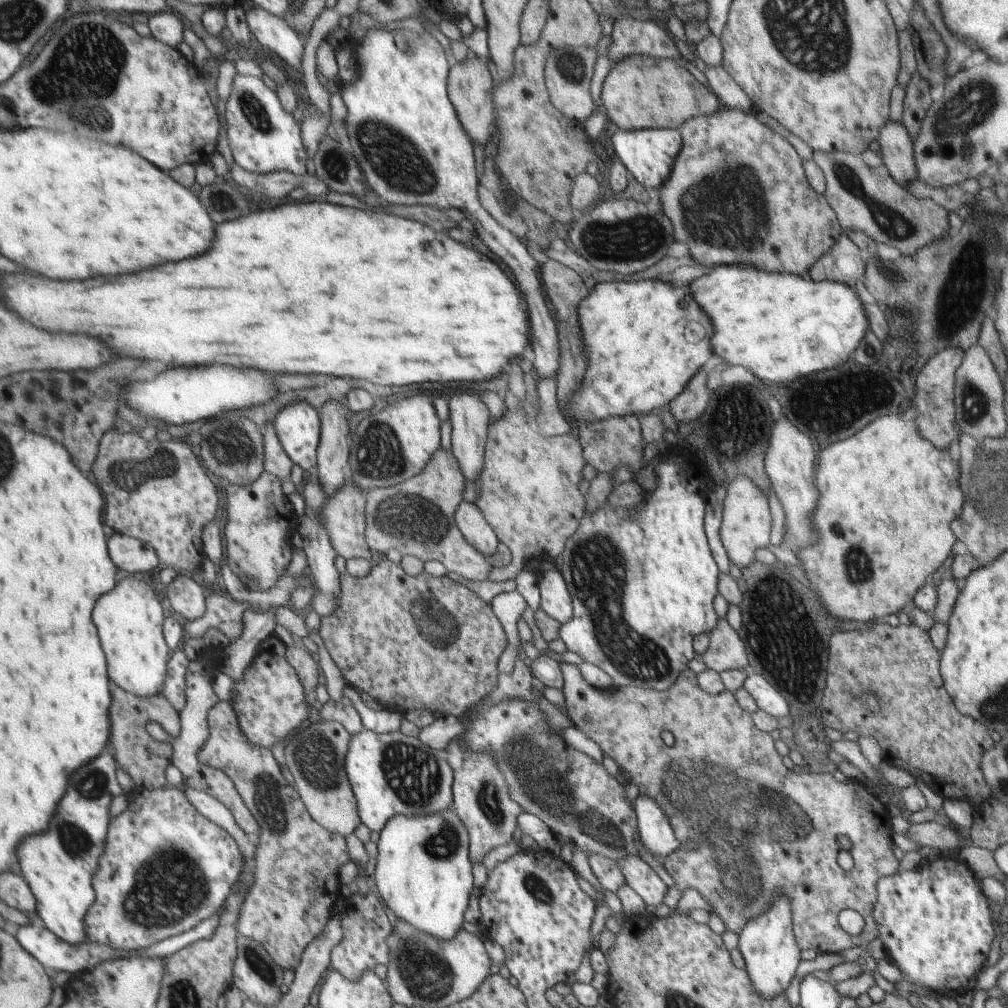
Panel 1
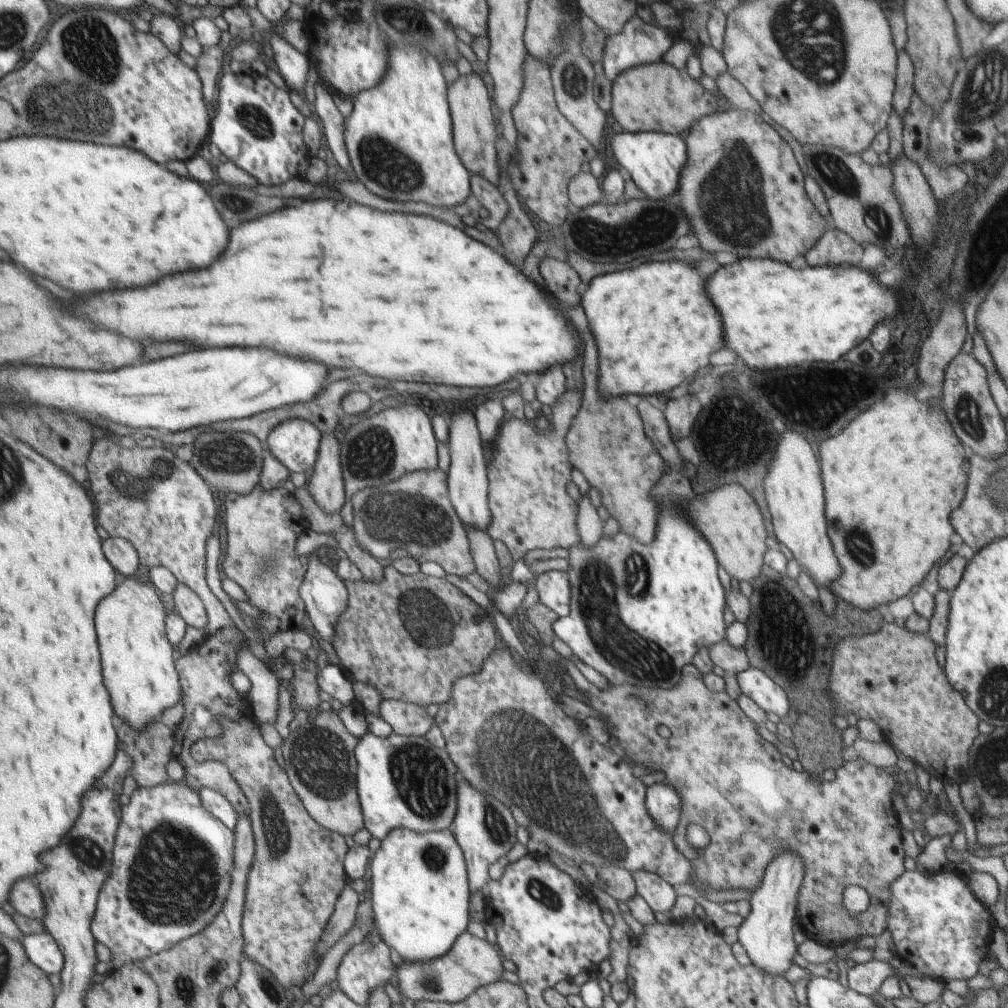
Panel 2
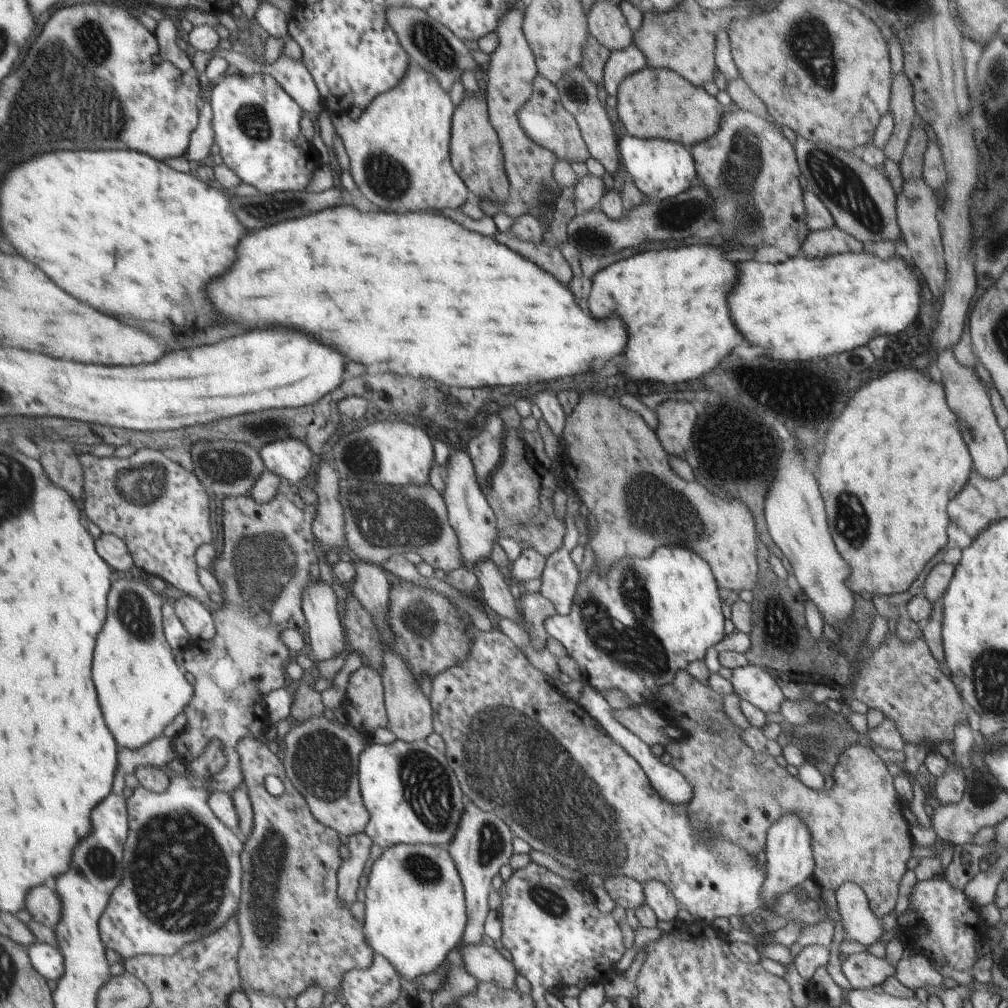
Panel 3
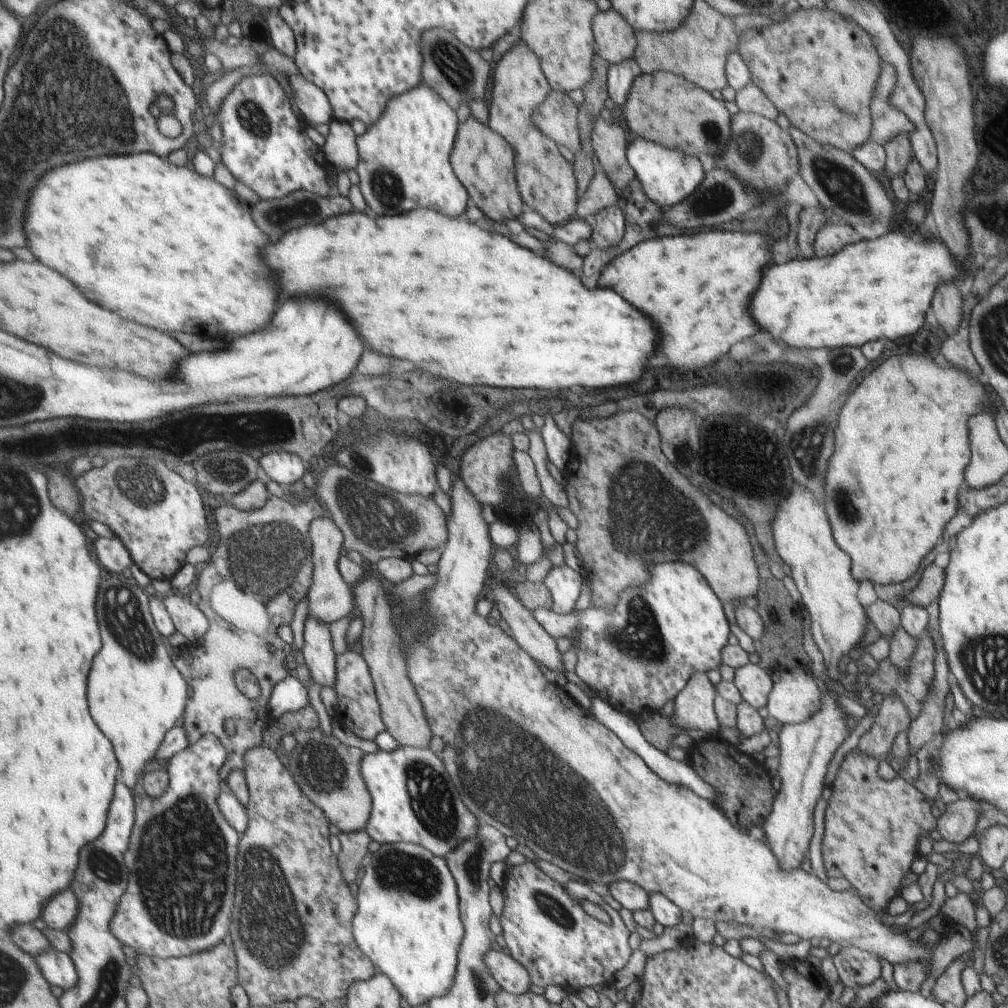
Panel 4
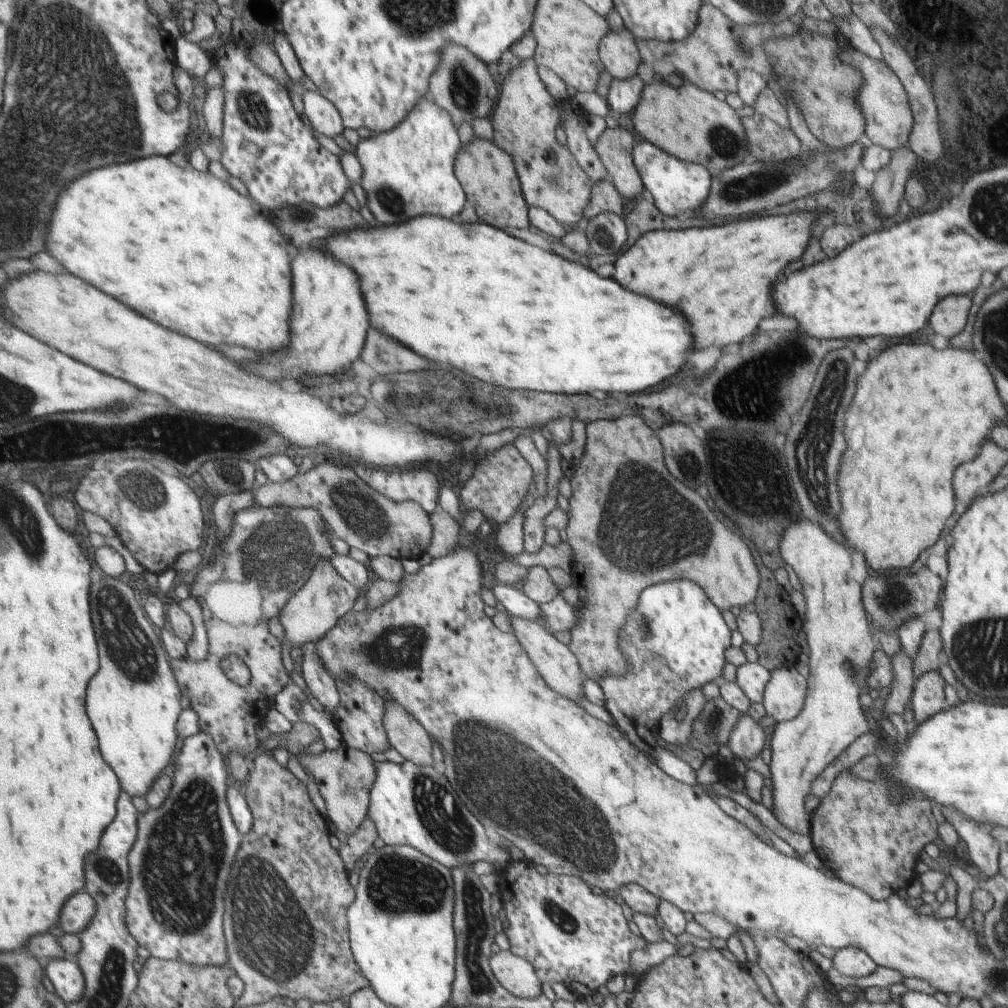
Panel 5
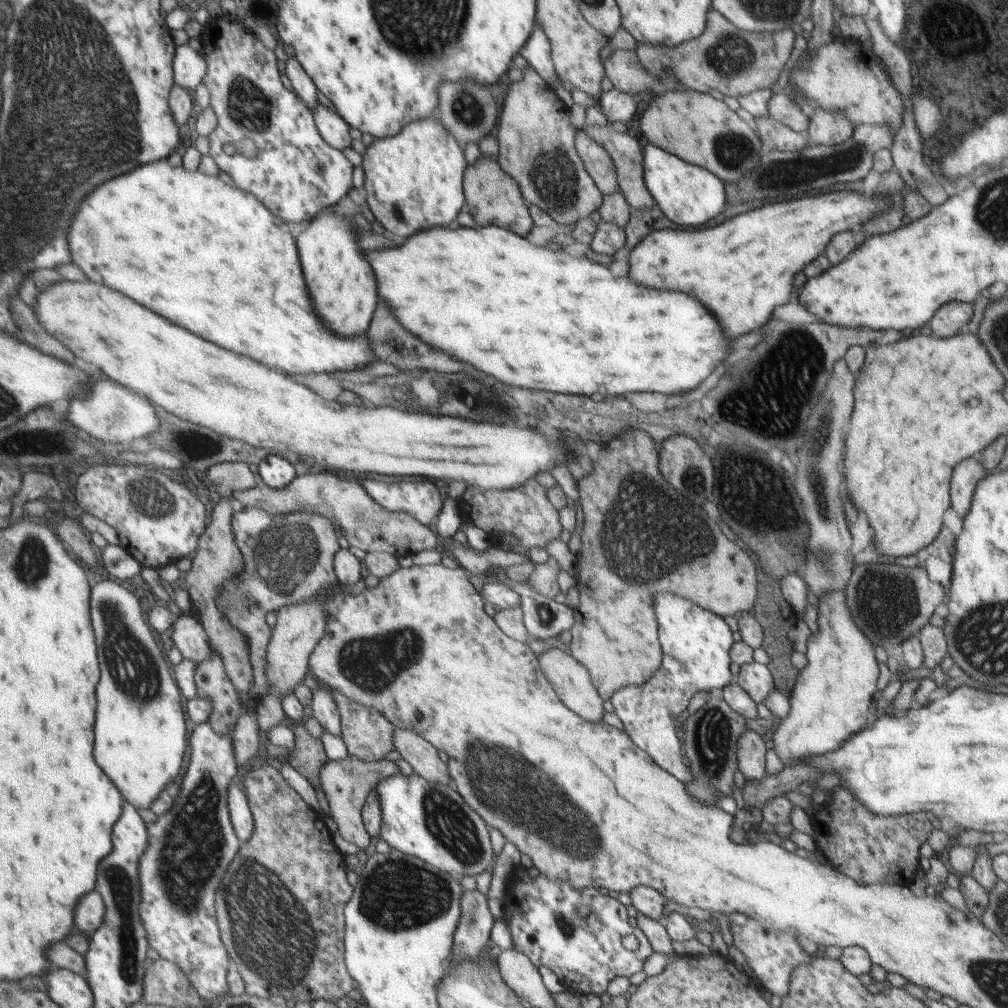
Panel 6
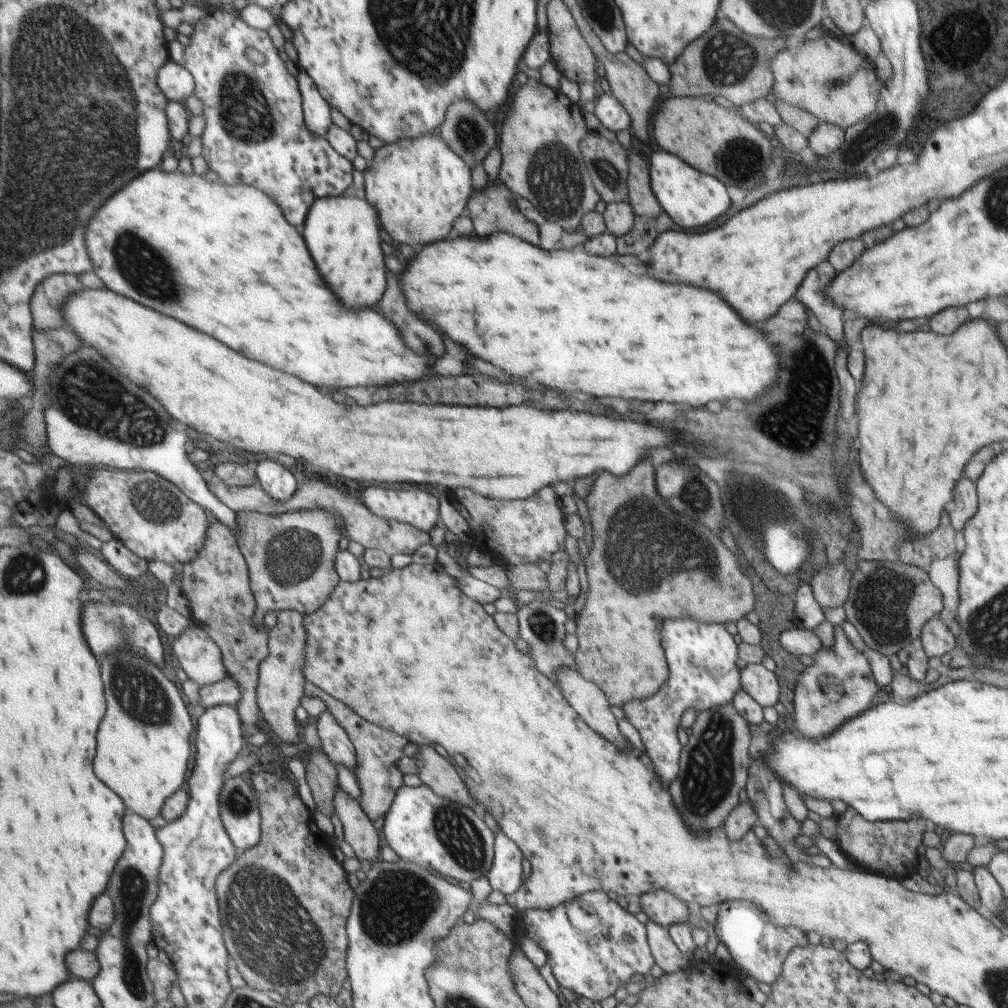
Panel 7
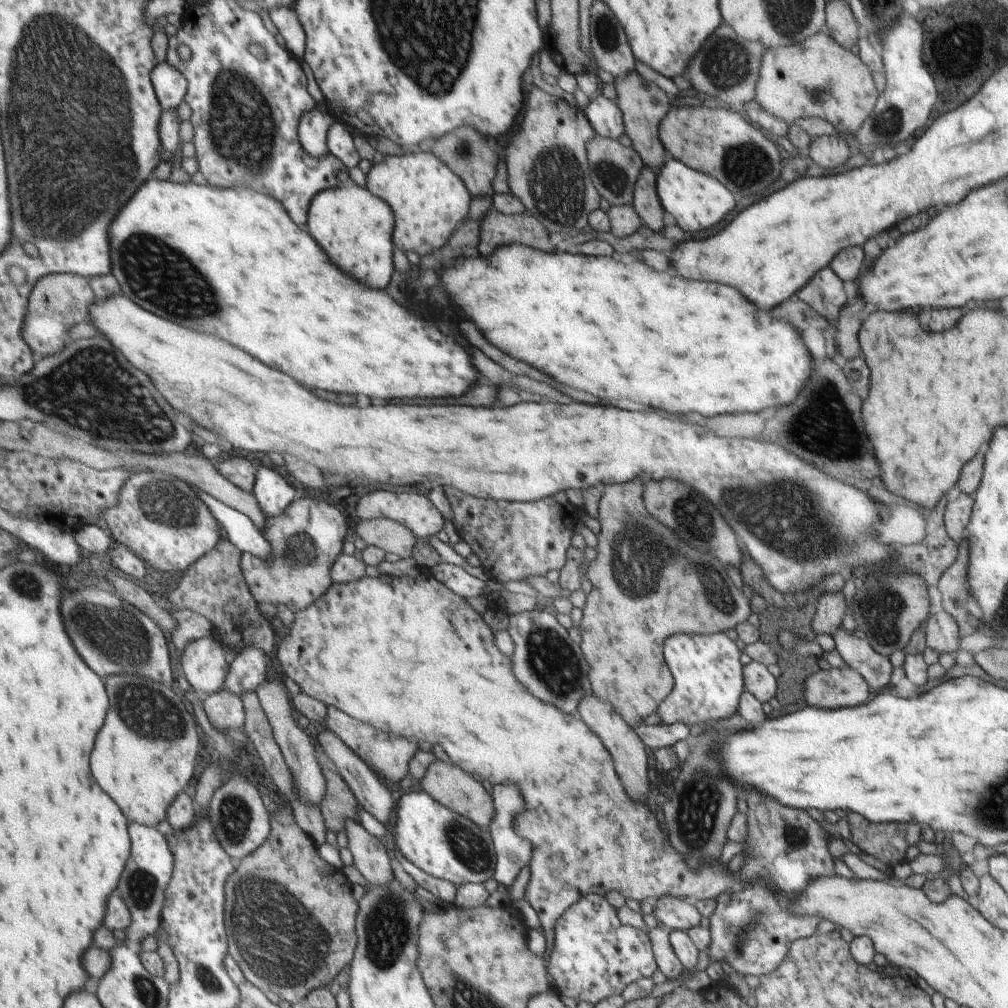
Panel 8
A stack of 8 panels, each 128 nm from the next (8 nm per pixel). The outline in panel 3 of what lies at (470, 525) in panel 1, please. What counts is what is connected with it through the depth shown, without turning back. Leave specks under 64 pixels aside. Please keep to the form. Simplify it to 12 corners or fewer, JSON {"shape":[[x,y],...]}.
{"shape":[[481,559],[472,572],[482,589],[482,605],[519,621],[504,570]]}

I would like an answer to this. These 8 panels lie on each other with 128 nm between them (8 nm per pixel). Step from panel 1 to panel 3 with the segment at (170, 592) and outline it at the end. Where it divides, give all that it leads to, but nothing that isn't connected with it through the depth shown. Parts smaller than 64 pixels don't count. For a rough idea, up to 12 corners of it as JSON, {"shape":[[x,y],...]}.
{"shape":[[183,594],[176,613],[193,640],[218,640],[211,610]]}

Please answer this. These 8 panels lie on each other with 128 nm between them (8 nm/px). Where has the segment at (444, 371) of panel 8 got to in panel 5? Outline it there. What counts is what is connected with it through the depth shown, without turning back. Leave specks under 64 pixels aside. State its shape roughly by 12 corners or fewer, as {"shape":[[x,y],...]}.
{"shape":[[149,156],[69,182],[49,254],[205,344],[289,344],[265,209]]}

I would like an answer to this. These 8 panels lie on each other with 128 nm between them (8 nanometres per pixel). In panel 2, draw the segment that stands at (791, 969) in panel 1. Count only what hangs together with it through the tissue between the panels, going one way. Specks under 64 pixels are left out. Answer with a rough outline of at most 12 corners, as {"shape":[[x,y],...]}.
{"shape":[[788,849],[768,862],[737,942],[762,973],[795,958],[793,908],[804,863]]}

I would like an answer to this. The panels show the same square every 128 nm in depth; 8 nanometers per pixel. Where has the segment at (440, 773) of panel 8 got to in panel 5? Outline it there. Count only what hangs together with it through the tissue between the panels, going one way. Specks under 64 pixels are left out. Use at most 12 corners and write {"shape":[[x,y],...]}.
{"shape":[[384,700],[388,744],[404,760],[434,767],[432,741],[395,700]]}

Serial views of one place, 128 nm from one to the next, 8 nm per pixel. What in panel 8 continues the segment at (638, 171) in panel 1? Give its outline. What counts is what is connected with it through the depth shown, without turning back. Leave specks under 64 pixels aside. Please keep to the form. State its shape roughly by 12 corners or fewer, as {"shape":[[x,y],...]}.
{"shape":[[665,156],[664,212],[684,232],[717,226],[733,196],[715,177]]}

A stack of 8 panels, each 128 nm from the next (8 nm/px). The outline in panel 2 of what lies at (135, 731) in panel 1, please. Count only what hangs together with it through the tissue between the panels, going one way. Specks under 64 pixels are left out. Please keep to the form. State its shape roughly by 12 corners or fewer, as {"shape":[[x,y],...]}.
{"shape":[[117,719],[119,748],[141,787],[170,780],[175,732],[161,719],[140,733]]}

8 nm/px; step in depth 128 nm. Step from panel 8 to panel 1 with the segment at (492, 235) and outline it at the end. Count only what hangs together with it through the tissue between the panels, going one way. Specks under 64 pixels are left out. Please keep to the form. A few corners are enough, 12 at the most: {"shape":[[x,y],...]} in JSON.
{"shape":[[455,61],[447,96],[469,140],[485,148],[493,124],[491,74]]}

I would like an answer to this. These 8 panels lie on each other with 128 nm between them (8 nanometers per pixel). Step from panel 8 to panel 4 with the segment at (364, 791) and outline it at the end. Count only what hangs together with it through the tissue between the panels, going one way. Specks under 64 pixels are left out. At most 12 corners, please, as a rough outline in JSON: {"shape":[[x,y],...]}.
{"shape":[[305,620],[304,662],[311,682],[336,686],[337,650],[329,625]]}

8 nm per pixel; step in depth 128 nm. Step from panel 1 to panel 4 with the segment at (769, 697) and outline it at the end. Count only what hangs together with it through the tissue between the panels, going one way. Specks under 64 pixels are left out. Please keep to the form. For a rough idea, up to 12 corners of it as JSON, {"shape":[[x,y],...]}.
{"shape":[[760,665],[734,669],[732,683],[753,708],[763,708],[771,680]]}

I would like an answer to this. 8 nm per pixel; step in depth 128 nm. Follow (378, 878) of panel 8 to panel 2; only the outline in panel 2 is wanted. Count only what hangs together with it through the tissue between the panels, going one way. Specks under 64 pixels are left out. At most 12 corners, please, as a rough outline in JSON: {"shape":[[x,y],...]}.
{"shape":[[329,710],[281,744],[309,814],[344,837],[363,827],[357,741]]}

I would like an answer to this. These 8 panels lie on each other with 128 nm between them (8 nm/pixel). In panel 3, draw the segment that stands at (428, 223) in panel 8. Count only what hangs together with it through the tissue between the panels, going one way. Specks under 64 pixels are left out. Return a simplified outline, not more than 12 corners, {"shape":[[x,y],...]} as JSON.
{"shape":[[409,60],[357,120],[353,182],[385,212],[462,206],[453,104]]}

